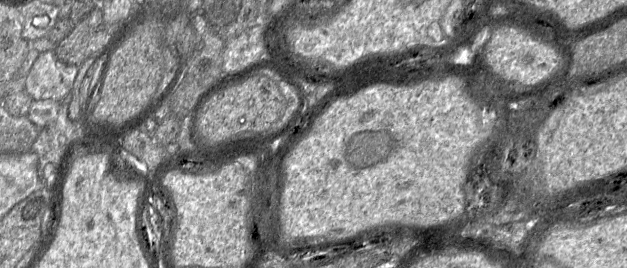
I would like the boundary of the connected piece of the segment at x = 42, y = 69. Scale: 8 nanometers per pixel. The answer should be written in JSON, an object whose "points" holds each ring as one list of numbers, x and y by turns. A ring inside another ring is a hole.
{"points":[[53,50,41,52,25,78,25,91,33,100,60,102,71,92,78,68,61,62]]}

